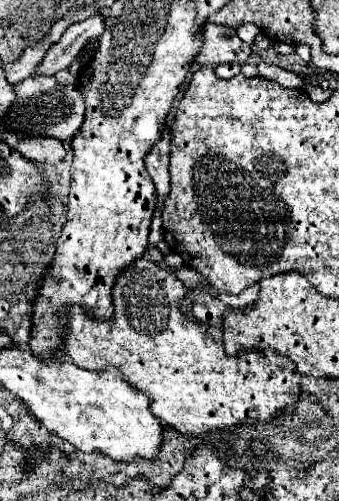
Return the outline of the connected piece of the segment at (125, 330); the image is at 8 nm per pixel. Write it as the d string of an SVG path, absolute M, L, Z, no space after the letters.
M143 255L143 257L135 259L129 267L125 267L125 269L117 275L117 279L115 279L113 295L111 295L111 297L113 297L115 313L113 313L113 317L107 321L107 323L111 325L111 329L103 329L103 323L101 323L99 319L91 317L89 313L85 313L83 307L71 305L71 307L69 307L69 329L67 329L67 333L63 335L61 347L63 347L63 351L71 357L71 361L73 361L75 365L79 365L79 367L91 367L91 369L95 369L95 367L109 367L109 365L117 367L117 369L125 375L125 381L127 381L127 383L131 383L135 389L139 389L141 393L147 395L147 399L151 401L151 413L153 413L161 423L165 423L165 425L169 425L169 427L181 431L183 435L201 435L201 433L207 433L207 431L211 431L211 429L223 431L225 427L233 427L233 425L251 425L251 423L255 423L255 421L269 421L277 411L291 409L291 407L297 403L299 391L301 391L301 387L299 387L299 373L297 373L295 365L293 365L289 359L285 359L283 355L275 355L275 351L271 351L271 349L245 349L245 351L239 351L237 355L227 355L225 349L223 349L223 345L217 343L217 341L205 331L203 325L199 325L195 319L191 319L189 315L185 315L185 313L181 311L181 299L183 299L185 293L187 293L187 289L183 287L183 283L179 283L173 275L167 275L167 271L165 271L161 265L157 265L155 261L147 259L147 255Z

